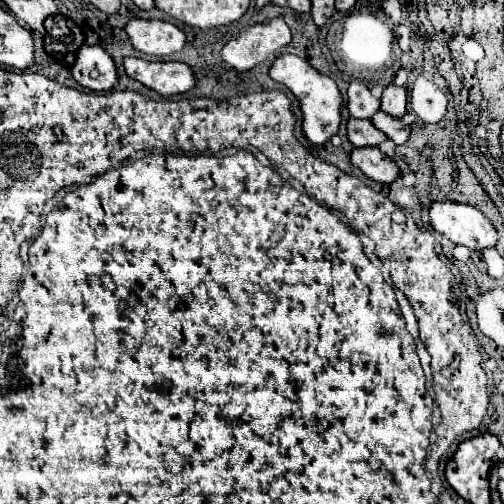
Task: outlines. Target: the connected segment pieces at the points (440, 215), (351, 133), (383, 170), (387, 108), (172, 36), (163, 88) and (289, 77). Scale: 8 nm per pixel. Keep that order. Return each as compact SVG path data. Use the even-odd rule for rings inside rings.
M432 202L430 224L454 244L470 250L492 248L498 238L492 222L478 208L460 202Z
M356 118L348 120L346 136L352 142L352 146L378 146L386 140L386 136L382 136L382 132L378 132L374 124L370 124L370 120L356 120Z
M354 148L350 152L350 162L370 180L380 184L390 184L398 176L396 162L382 154L378 148Z
M390 84L384 94L382 94L382 106L380 110L386 112L388 116L402 118L406 114L406 88L404 86L394 86Z
M134 18L126 24L130 44L150 56L168 56L180 52L186 44L186 36L168 20L140 20Z
M124 58L124 70L130 78L170 98L188 92L196 80L192 68L184 62L148 62L140 58Z
M282 54L282 56L278 56L274 60L274 64L270 66L268 76L274 82L286 86L298 98L300 112L302 112L302 132L304 132L304 136L312 144L324 144L324 142L328 142L338 132L342 96L340 96L338 86L336 86L334 80L330 80L324 74L320 74L306 60L294 56L294 54Z

